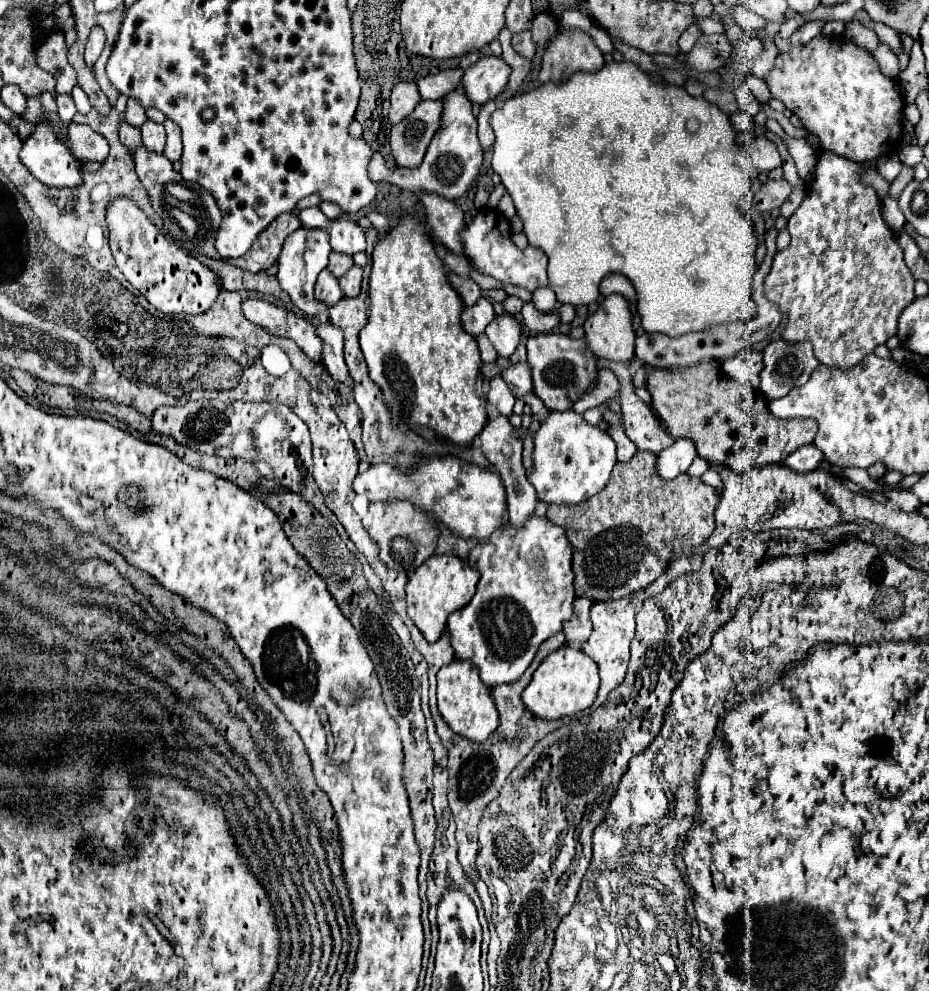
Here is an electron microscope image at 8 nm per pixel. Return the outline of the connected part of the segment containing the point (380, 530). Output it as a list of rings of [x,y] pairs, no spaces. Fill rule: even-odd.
[[[403,499],[369,503],[363,525],[369,531],[371,539],[379,545],[381,561],[387,563],[391,569],[405,571],[407,575],[411,575],[427,557],[431,557],[437,547],[439,525],[433,523],[433,519],[425,511],[413,507],[413,503]]]

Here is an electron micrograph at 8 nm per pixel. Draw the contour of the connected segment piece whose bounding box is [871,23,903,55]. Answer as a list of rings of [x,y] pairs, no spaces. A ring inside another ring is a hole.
[[[873,23],[873,25],[871,25],[871,29],[875,29],[875,31],[877,31],[879,39],[881,39],[885,45],[889,45],[889,47],[891,47],[891,51],[893,51],[895,55],[901,51],[903,41],[901,41],[899,33],[895,33],[891,27],[887,27],[887,25],[883,25],[883,23]]]

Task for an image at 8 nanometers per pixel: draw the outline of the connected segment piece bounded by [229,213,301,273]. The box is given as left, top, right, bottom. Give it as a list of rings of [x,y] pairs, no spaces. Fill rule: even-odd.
[[[283,213],[279,215],[267,229],[265,233],[259,235],[257,243],[241,257],[237,259],[229,259],[229,263],[245,269],[245,271],[251,271],[251,273],[257,273],[257,271],[265,271],[269,269],[279,253],[281,253],[281,247],[283,247],[283,241],[287,239],[289,233],[293,233],[295,229],[301,227],[301,219],[299,215],[295,213]]]

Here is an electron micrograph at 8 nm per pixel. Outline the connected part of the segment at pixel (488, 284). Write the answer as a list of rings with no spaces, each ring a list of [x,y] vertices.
[[[469,267],[469,273],[471,273],[471,279],[481,287],[481,289],[493,289],[493,287],[501,287],[501,281],[495,281],[493,277],[489,277],[489,275],[481,275],[479,271],[473,271],[471,267]]]

